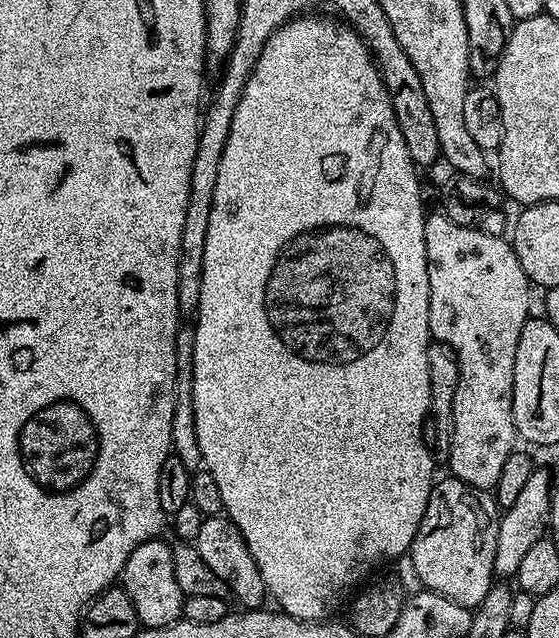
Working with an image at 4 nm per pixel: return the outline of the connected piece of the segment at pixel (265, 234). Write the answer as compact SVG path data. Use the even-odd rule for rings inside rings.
M298 16L298 17L296 17L296 18L294 18L294 19L292 19L292 20L290 20L290 21L288 21L288 22L286 22L286 23L285 23L285 25L284 25L284 26L280 26L280 27L279 27L279 29L278 29L278 30L276 30L276 31L275 31L275 33L273 33L273 34L272 34L272 36L270 36L270 38L269 38L269 39L268 39L268 40L267 40L267 44L266 44L266 45L265 45L265 47L264 47L264 48L263 48L263 52L262 52L262 53L261 53L261 55L260 55L260 56L259 56L259 60L258 60L258 61L257 61L257 63L256 63L256 64L255 64L255 68L254 68L254 69L253 69L253 71L252 71L252 72L251 72L251 76L250 76L250 77L249 77L249 79L248 79L248 80L247 80L247 84L246 84L246 85L245 85L245 87L244 87L244 88L243 88L243 92L242 92L242 93L241 93L241 99L240 99L240 100L239 100L239 104L238 104L238 105L237 105L237 107L236 107L236 108L235 108L235 116L234 116L234 117L233 117L233 119L232 119L232 120L231 120L231 132L227 132L227 144L223 144L223 160L219 160L219 176L218 176L218 178L216 178L216 179L215 179L215 200L214 200L214 201L213 201L213 203L212 203L212 204L211 204L211 224L207 224L207 248L203 248L203 292L199 292L199 304L198 304L198 305L197 305L197 313L196 313L196 315L195 315L195 356L194 356L194 412L195 412L195 431L196 431L196 435L197 435L197 437L198 437L198 440L199 440L199 452L200 452L200 453L201 453L201 461L202 461L202 463L203 463L203 466L204 466L204 469L207 469L207 470L209 470L209 471L210 471L210 472L211 472L211 476L215 476L215 484L216 484L216 486L218 486L218 487L219 487L219 493L220 493L220 494L222 494L222 496L223 496L223 511L224 511L224 513L225 513L225 514L226 514L226 515L227 515L227 517L228 517L228 518L230 518L230 520L231 520L231 521L233 521L233 522L234 522L234 523L235 523L235 525L237 525L237 527L238 527L238 528L239 528L239 532L240 532L240 533L241 533L241 535L242 535L242 536L243 536L243 540L244 540L244 541L245 541L245 543L246 543L246 544L247 544L247 548L251 548L251 556L255 556L255 564L259 564L259 576L263 576L263 584L264 584L264 585L265 585L265 589L266 589L266 591L267 591L267 594L268 594L268 597L269 597L269 598L270 598L270 599L272 599L272 598L274 598L274 600L275 600L275 601L277 601L277 602L278 602L278 604L279 604L279 605L281 605L281 606L278 606L278 607L280 607L280 609L281 609L281 610L282 610L282 611L284 611L284 613L286 613L286 614L290 614L290 616L292 616L292 617L293 617L293 618L298 618L298 620L300 620L300 621L301 621L301 622L315 622L315 621L318 621L318 620L321 620L321 619L324 619L324 618L325 618L325 617L326 617L326 615L328 615L328 614L325 614L325 613L327 613L327 612L328 612L328 610L329 610L329 609L331 609L331 608L332 608L332 606L333 606L333 605L335 605L335 604L336 604L336 602L337 602L337 601L339 601L339 600L340 600L340 598L341 598L341 593L343 593L343 592L344 592L344 590L349 590L349 589L351 589L351 588L352 588L352 586L353 586L353 585L355 585L355 584L356 584L356 582L361 582L361 581L362 581L362 582L361 582L361 583L364 583L364 582L365 582L365 581L366 581L366 579L365 579L365 580L364 580L364 578L365 578L365 577L367 577L367 576L368 576L368 574L369 574L369 573L371 573L371 572L372 572L372 570L373 570L373 569L375 569L375 568L376 568L376 566L381 566L381 565L383 565L383 564L384 564L384 562L389 562L389 561L391 561L391 560L392 560L392 558L397 558L397 557L399 557L399 556L400 556L400 554L402 554L402 556L405 556L405 555L408 555L408 552L409 552L409 548L410 548L410 546L412 546L412 545L413 545L413 541L414 541L414 540L415 540L415 536L416 536L416 535L417 535L417 529L418 529L418 528L419 528L419 524L420 524L420 523L421 523L421 521L422 521L422 520L423 520L423 512L427 512L427 500L428 500L428 499L429 499L429 494L430 494L430 492L432 492L432 491L433 491L433 484L434 484L434 481L435 481L435 475L433 475L433 458L432 458L432 456L431 456L431 455L429 455L429 450L428 450L428 448L427 448L427 447L425 447L425 438L424 438L424 436L423 436L423 435L421 435L421 429L423 429L423 428L424 428L424 426L425 426L425 418L426 418L426 422L427 422L427 419L428 419L428 418L429 418L429 417L430 417L430 414L431 414L431 411L430 411L430 408L429 408L429 397L430 397L430 396L431 396L431 388L430 388L430 387L429 387L429 377L428 377L428 376L427 376L427 352L428 352L428 351L429 351L429 344L430 344L430 341L431 341L431 335L430 335L430 333L429 333L429 277L428 277L428 276L427 276L427 256L426 256L426 255L425 255L425 219L426 219L426 217L427 217L427 210L424 210L424 208L423 208L423 207L421 207L421 182L420 182L420 180L419 180L419 179L417 179L417 173L419 173L419 170L418 170L418 167L417 167L417 166L416 166L416 165L414 165L414 163L413 163L413 160L412 160L412 158L411 158L411 155L410 155L410 153L409 153L409 152L408 152L408 150L407 150L407 144L405 144L405 143L404 143L404 142L403 142L403 135L402 135L402 133L401 133L401 132L400 132L400 130L399 130L399 124L397 124L397 123L396 123L396 116L395 116L395 109L394 109L394 108L393 108L393 107L392 107L392 96L391 96L391 95L389 95L389 94L388 94L388 90L387 90L387 88L386 88L386 87L385 87L385 86L384 86L384 80L383 80L383 79L382 79L382 78L381 78L381 76L380 76L380 70L379 70L379 68L378 68L378 67L377 67L377 62L376 62L376 60L375 60L375 59L374 59L374 58L373 58L373 54L372 54L372 52L371 52L371 51L370 51L370 50L369 50L369 46L368 46L368 44L366 44L366 43L365 43L365 42L364 42L364 40L363 40L363 39L362 39L362 38L361 38L361 37L360 37L360 35L359 35L359 34L358 34L358 33L357 33L357 32L356 32L356 31L355 31L355 30L354 30L354 29L353 29L353 28L352 28L352 26L350 26L350 25L348 25L348 24L342 24L342 23L341 23L341 22L340 22L340 24L341 24L341 26L340 26L340 24L339 24L339 23L337 23L337 22L336 22L336 20L335 20L335 19L333 19L333 18L309 18L309 17L310 17L310 16Z

